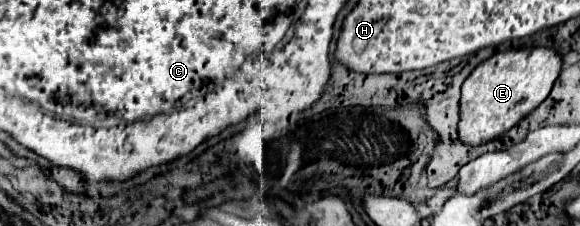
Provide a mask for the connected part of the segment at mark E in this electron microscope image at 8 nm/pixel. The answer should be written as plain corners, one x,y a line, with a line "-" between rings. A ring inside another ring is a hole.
545,46
497,52
495,56
479,64
479,68
475,68
461,86
459,100
461,142
465,142
467,146
481,146
503,136
547,98
559,72
561,72
559,56
555,54
555,50

